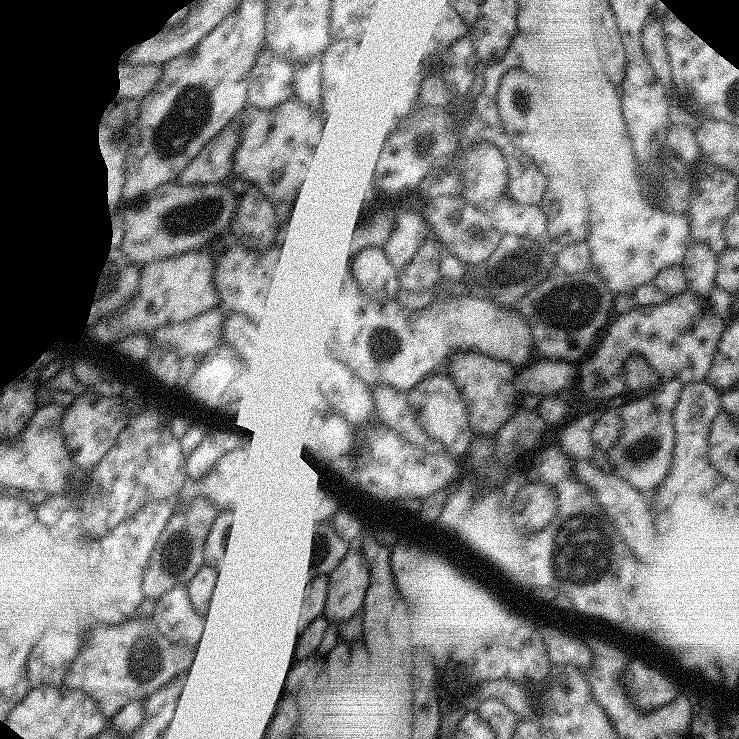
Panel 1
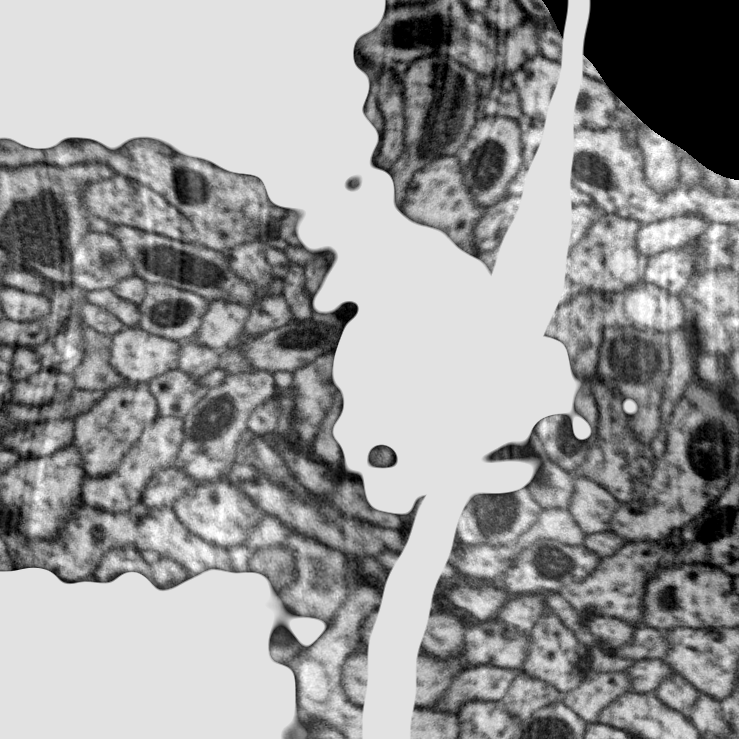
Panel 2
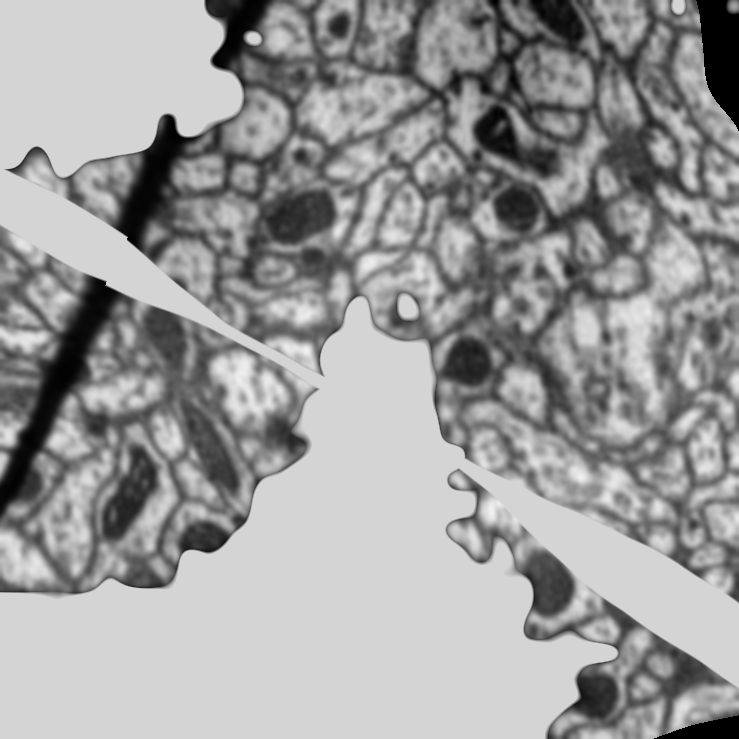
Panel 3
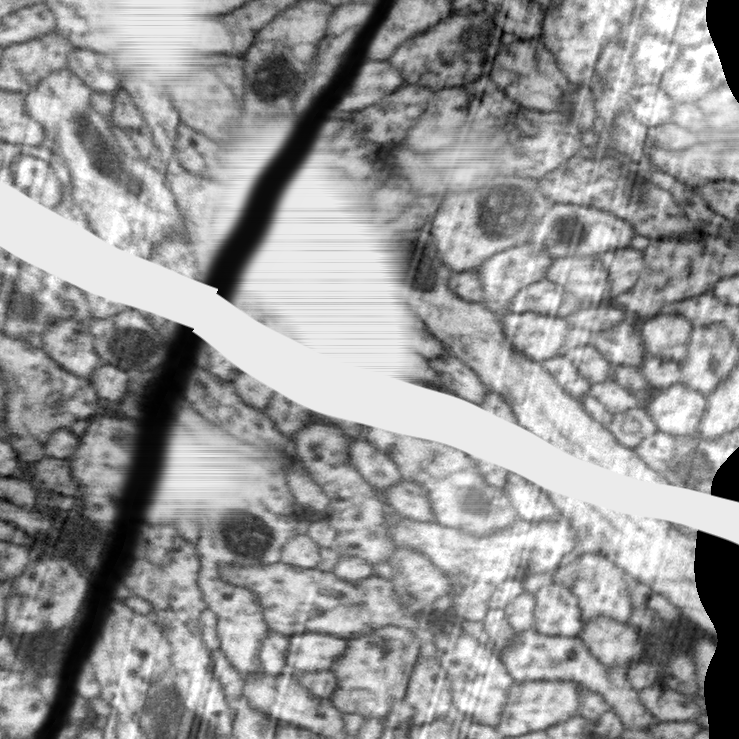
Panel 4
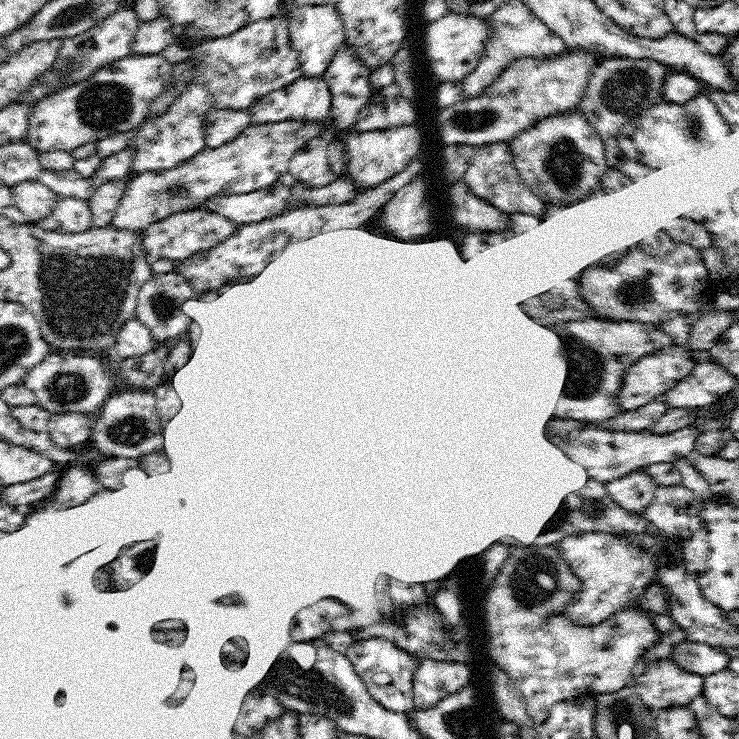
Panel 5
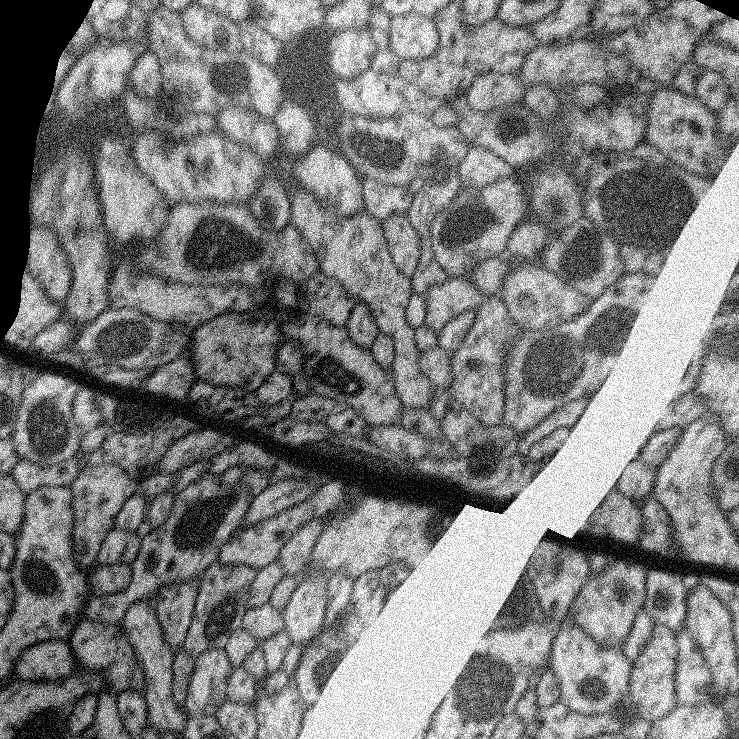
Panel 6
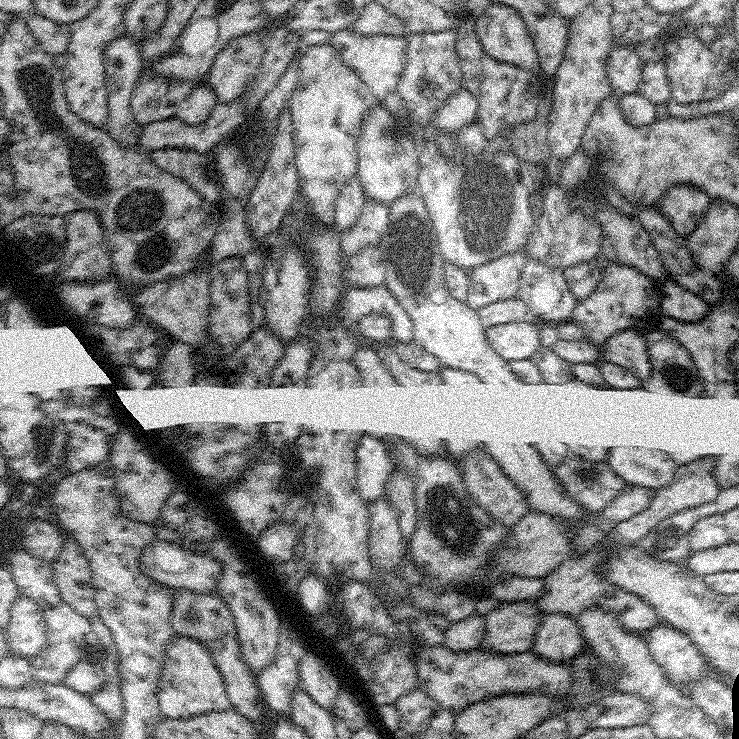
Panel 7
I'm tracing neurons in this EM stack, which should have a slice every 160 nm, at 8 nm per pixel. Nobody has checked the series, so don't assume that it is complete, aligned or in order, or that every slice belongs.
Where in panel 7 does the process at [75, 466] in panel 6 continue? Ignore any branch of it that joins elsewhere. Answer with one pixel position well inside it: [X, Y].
[434, 725]

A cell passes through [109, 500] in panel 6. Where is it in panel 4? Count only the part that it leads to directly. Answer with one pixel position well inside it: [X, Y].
[534, 657]

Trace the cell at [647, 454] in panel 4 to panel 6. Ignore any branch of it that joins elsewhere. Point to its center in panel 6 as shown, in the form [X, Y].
[182, 666]

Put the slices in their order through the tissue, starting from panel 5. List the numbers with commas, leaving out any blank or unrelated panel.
5, 3, 2, 1, 4, 7, 6

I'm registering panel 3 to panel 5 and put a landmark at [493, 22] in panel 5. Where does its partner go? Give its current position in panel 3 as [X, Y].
[66, 492]

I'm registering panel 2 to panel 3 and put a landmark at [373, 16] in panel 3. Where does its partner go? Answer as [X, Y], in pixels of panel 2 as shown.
[27, 431]

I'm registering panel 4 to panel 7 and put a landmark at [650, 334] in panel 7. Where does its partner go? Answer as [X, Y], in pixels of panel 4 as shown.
[703, 314]

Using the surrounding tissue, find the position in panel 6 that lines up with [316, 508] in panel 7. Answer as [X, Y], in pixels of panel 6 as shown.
[275, 421]

